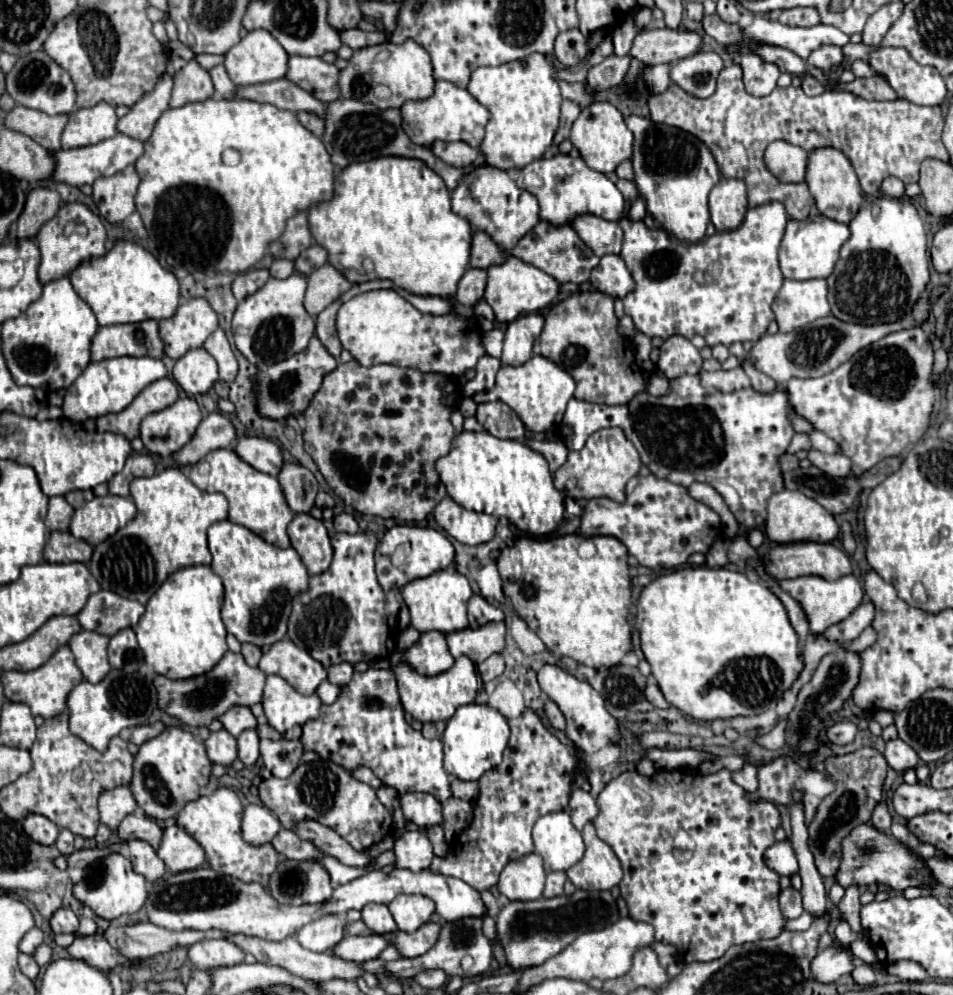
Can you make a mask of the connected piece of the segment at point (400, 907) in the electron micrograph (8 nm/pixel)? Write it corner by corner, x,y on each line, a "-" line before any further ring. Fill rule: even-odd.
396,896
396,900
392,900
388,904
398,930
402,932
414,932
418,930
422,924
426,924
434,912
434,904
430,898
426,896

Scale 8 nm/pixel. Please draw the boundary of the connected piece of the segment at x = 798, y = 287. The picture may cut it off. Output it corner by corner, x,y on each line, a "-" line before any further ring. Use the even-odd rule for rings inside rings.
784,280
772,310
780,332
792,332
808,322
824,318
830,314
830,304
826,300
828,288
826,280

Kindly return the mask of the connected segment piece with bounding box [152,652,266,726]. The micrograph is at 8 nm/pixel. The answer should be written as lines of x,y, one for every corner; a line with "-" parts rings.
226,652
220,660
220,664
216,664
216,668
212,668
210,672
206,672
204,676
194,676
188,680
168,680
166,676
154,676
152,680
156,684
156,692
158,692
158,708
164,710
166,714
178,718
180,722
188,724
188,726
210,726
212,720
216,720
218,716
222,716
226,710
230,710
232,706
254,706
262,700
262,690
264,690
264,682
266,682
266,674
260,672
260,668
252,668
246,664
246,660
242,658
242,654
234,654
234,652

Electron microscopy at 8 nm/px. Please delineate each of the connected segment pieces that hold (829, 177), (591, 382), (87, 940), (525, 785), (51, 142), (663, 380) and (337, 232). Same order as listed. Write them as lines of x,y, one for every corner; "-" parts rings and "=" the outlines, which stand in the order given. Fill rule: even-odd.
816,148
810,152
808,168
806,168
806,184
816,200
816,208
820,210
820,214
824,214
830,220
848,224
852,216
856,216
862,204
862,190
856,172
848,162
848,158
836,148
=
580,292
572,294
570,298
558,302
550,308
546,314
546,326
540,334
540,338
534,344
534,354
546,356
552,362
566,368
566,372
576,382
574,398
588,400
588,402
600,402
600,404
628,404
632,396
642,392
646,388
646,378
640,366
636,364
634,352
628,350
626,340
618,334
618,318
614,314
614,298
602,292
=
100,934
84,936
84,938
74,938
74,942
66,948
72,958
86,960
88,964
110,972
114,966
128,966
128,960
120,956
=
526,708
522,716
508,720
510,726
510,740
508,740
508,748
504,750
502,762
484,772
484,776
478,780
480,784
480,794
474,802
474,820
472,824
450,844
448,852
444,858
434,856
430,870
438,872
438,874
446,874
446,876
456,876
460,880
464,880
466,884
474,886
478,892
484,892
488,888
492,888
498,882
498,876
502,872
502,868
510,862
516,860
524,854
530,854
534,850
532,846
532,826
534,822
548,814
548,812
558,812
564,810
568,806
568,798
572,792
572,782
578,770
578,752
574,746
564,746
544,724
542,718
=
16,106
6,114
6,128
26,134
36,140
40,146
56,152
60,150
60,134
68,122
68,114
48,116
40,110
32,110
26,106
=
654,374
648,380
648,388
646,388
652,396
662,396
668,392
668,378
662,374
=
382,156
376,160
350,164
334,182
334,198
312,206
308,212
310,232
314,240
328,250
328,262
342,272
352,284
370,278
392,280
398,288
416,296
448,298
456,294
458,280
470,268
472,226
450,208
450,192
442,178
422,160
-
366,260
372,262
372,276
366,272

